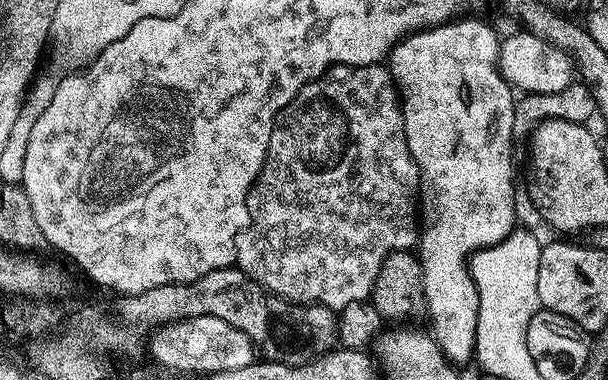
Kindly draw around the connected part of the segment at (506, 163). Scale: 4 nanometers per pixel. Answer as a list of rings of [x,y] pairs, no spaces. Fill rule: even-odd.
[[[465,16],[457,17],[451,22],[442,22],[439,26],[430,26],[422,30],[417,30],[411,34],[405,35],[399,42],[393,46],[391,53],[386,59],[386,65],[389,70],[392,71],[392,81],[396,84],[399,97],[402,99],[400,104],[400,111],[404,114],[404,131],[406,132],[406,144],[410,148],[410,156],[414,156],[416,161],[416,167],[420,173],[420,197],[418,199],[419,209],[422,211],[422,229],[418,234],[418,257],[420,259],[420,266],[424,270],[424,300],[426,303],[426,318],[432,321],[432,327],[430,327],[430,333],[433,338],[436,339],[436,343],[440,346],[440,351],[444,354],[444,357],[453,364],[461,364],[460,362],[473,361],[476,352],[476,329],[478,328],[478,292],[476,291],[476,285],[472,279],[472,271],[470,269],[470,259],[477,250],[485,250],[488,246],[498,244],[506,238],[506,236],[517,227],[516,222],[516,174],[512,171],[512,142],[514,143],[514,135],[512,129],[514,128],[514,112],[516,111],[517,99],[512,98],[514,95],[513,87],[509,86],[506,79],[500,74],[500,43],[502,41],[501,35],[496,35],[496,30],[488,22],[483,22],[480,18],[464,18]]]

